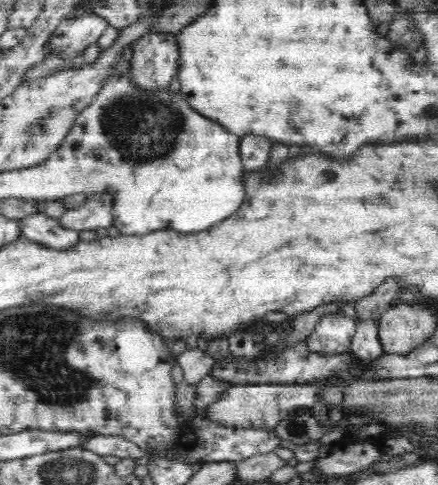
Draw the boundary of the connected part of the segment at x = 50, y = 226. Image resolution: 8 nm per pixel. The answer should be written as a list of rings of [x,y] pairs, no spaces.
[[[34,215],[19,223],[24,239],[50,250],[70,250],[82,241],[79,232],[60,227],[52,217]]]

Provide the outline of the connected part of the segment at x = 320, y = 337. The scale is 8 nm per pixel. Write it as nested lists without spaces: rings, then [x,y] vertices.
[[[338,311],[323,316],[304,342],[307,348],[320,354],[346,352],[356,329],[357,319]]]

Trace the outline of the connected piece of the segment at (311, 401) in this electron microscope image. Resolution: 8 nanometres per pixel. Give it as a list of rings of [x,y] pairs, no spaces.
[[[236,386],[227,388],[220,399],[212,402],[206,409],[204,420],[220,425],[224,429],[274,429],[283,419],[289,417],[297,408],[313,407],[317,400],[317,391],[321,386]]]

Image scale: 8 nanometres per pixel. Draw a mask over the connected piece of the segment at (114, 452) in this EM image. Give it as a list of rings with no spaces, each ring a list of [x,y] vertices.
[[[100,435],[92,438],[86,446],[85,450],[90,450],[100,456],[115,456],[129,458],[129,457],[144,457],[148,453],[134,442],[122,437],[120,435]]]

